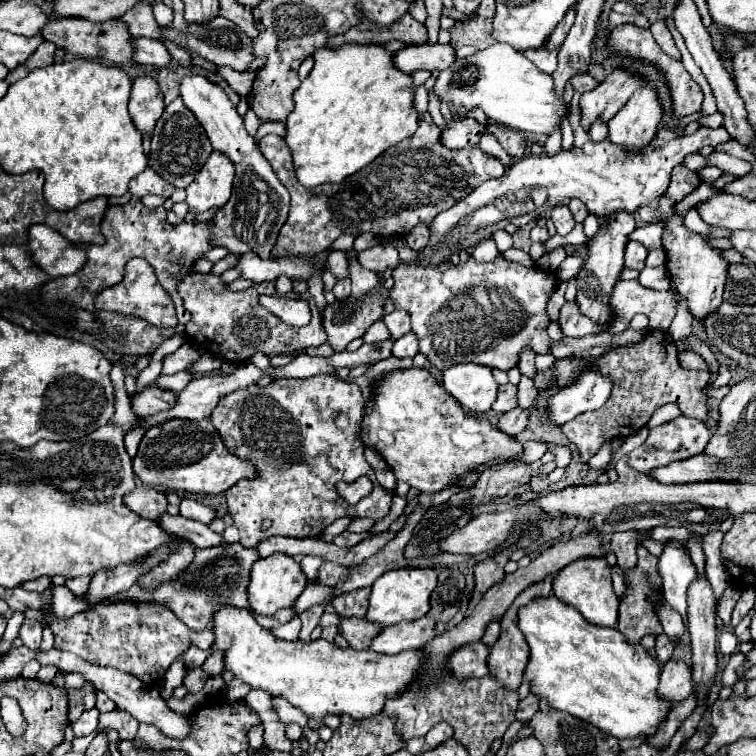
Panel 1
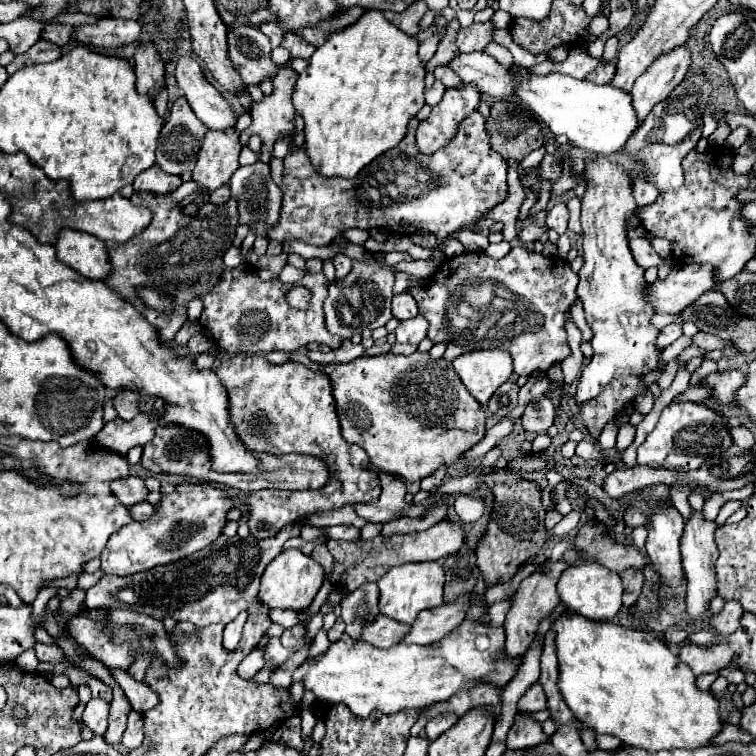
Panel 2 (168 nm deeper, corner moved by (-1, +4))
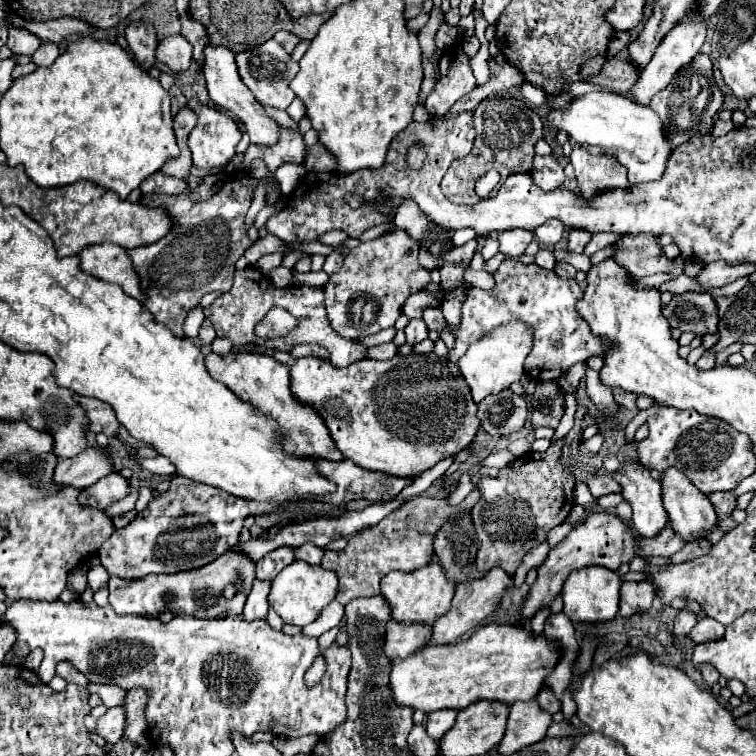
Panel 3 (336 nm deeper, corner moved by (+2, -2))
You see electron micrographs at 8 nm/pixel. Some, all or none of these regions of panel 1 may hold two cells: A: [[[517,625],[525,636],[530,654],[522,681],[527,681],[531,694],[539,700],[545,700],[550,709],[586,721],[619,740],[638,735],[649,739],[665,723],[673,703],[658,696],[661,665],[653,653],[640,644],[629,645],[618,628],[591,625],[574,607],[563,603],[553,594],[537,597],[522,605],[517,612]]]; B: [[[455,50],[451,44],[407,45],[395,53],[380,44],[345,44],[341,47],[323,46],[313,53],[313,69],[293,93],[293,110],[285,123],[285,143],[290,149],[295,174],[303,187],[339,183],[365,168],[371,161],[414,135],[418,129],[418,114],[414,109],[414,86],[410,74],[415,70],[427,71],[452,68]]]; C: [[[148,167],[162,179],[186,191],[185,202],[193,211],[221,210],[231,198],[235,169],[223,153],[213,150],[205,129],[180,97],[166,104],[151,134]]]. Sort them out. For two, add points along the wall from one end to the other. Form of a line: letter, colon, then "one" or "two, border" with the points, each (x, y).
A: one
B: two, border (393, 53), (391, 55), (391, 63), (409, 74)
C: two, border (213, 150), (199, 170), (184, 189)

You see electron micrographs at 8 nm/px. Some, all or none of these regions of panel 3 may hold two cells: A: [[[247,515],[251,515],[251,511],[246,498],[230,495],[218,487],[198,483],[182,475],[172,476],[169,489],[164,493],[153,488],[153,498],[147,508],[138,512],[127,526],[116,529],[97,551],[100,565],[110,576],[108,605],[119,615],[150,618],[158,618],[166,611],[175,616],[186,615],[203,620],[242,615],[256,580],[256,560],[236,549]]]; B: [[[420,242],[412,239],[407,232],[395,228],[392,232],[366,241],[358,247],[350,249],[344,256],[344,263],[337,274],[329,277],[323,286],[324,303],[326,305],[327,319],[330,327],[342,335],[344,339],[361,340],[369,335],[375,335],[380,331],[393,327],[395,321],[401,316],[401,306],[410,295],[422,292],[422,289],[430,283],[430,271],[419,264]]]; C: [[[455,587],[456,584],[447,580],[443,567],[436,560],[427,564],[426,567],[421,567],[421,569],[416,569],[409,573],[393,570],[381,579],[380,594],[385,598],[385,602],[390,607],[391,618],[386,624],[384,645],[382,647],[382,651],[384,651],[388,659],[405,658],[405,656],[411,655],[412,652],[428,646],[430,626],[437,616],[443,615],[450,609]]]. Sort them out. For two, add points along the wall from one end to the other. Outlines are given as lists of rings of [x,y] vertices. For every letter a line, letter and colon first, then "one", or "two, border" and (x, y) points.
A: two, border (235, 548), (228, 548), (196, 568), (171, 573), (151, 573), (140, 578), (110, 576)
B: one
C: two, border (391, 619), (404, 624), (419, 622), (430, 625)

